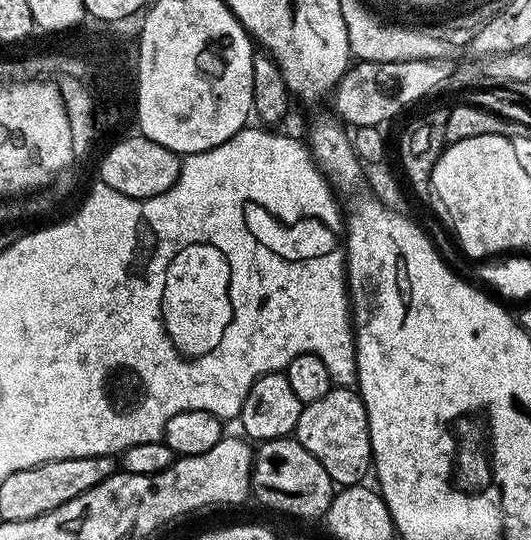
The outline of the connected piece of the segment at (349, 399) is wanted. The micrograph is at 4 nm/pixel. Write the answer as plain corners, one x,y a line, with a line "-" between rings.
335,386
319,402
311,402
304,405
299,414
299,422
295,439
315,458
319,458
319,466
327,470
327,474
332,478
334,485
348,486
362,483
370,475
373,467
373,451
371,450
371,438
369,437
369,423
367,422
367,410
361,401
361,393
349,386

